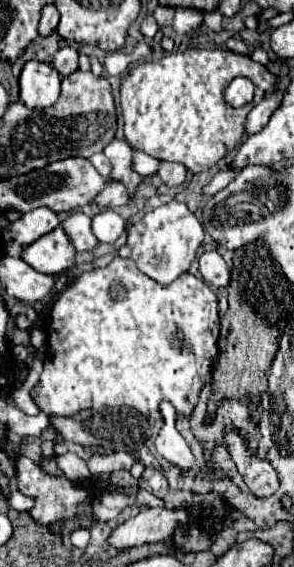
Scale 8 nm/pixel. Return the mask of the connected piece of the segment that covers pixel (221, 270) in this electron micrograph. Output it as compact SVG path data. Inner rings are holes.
M203 252L199 256L199 272L203 280L215 288L229 284L229 266L219 252Z

